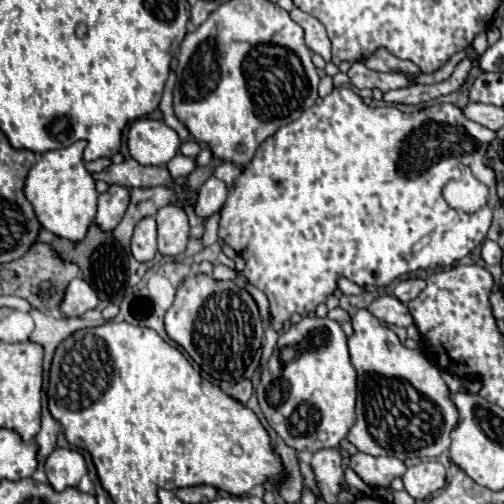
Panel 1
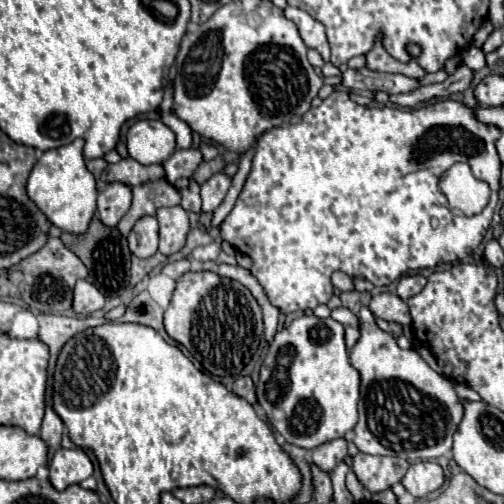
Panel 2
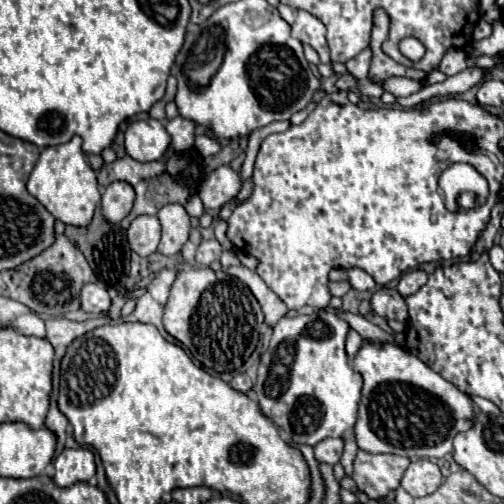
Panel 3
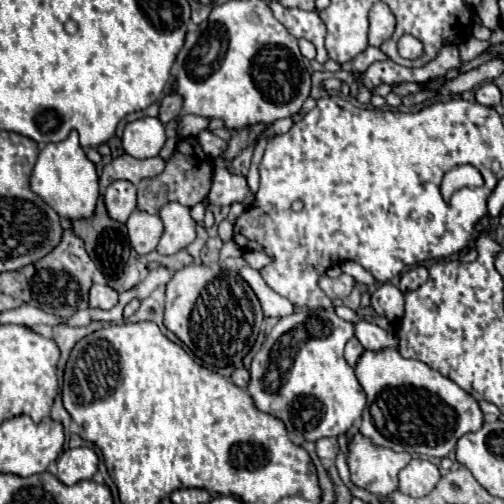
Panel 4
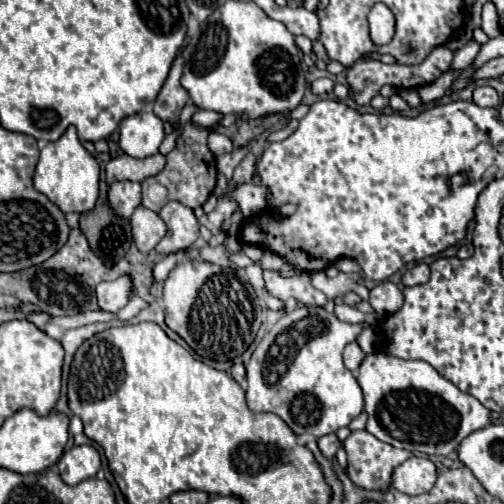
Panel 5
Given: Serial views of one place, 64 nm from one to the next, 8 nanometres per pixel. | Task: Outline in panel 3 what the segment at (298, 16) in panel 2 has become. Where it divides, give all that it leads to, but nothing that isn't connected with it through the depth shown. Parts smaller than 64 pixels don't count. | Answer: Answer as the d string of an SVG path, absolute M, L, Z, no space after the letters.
M284 4L276 8L278 8L278 14L290 24L292 36L296 36L304 44L310 44L318 52L322 64L330 64L330 52L326 44L326 26L314 14L306 10L290 8Z

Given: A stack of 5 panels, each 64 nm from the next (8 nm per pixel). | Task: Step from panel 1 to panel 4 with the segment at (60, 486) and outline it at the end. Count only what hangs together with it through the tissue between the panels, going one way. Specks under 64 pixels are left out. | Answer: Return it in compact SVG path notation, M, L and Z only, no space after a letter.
M68 448L56 460L58 466L58 480L72 486L80 480L90 480L98 470L98 456L92 448Z

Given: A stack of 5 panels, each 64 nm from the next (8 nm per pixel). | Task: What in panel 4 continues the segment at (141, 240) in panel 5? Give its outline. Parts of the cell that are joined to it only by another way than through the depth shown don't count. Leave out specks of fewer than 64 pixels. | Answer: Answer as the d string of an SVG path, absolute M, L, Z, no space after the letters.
M134 210L126 226L128 226L130 244L138 254L150 254L158 246L158 240L164 232L164 224L158 218L158 214L148 214L140 210Z

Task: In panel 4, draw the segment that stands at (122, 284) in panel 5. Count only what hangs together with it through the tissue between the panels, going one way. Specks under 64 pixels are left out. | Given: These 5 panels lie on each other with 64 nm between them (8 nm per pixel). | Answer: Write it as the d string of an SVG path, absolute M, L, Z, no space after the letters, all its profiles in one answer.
M94 284L90 288L90 306L100 310L110 310L118 304L118 290L104 284Z

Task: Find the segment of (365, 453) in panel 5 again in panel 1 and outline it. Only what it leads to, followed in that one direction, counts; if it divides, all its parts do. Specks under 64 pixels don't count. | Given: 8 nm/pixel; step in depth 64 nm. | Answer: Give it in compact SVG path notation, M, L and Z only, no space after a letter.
M358 452L350 458L350 468L368 484L386 488L390 482L406 472L406 464L402 460L390 458L390 456L370 456L364 452Z

